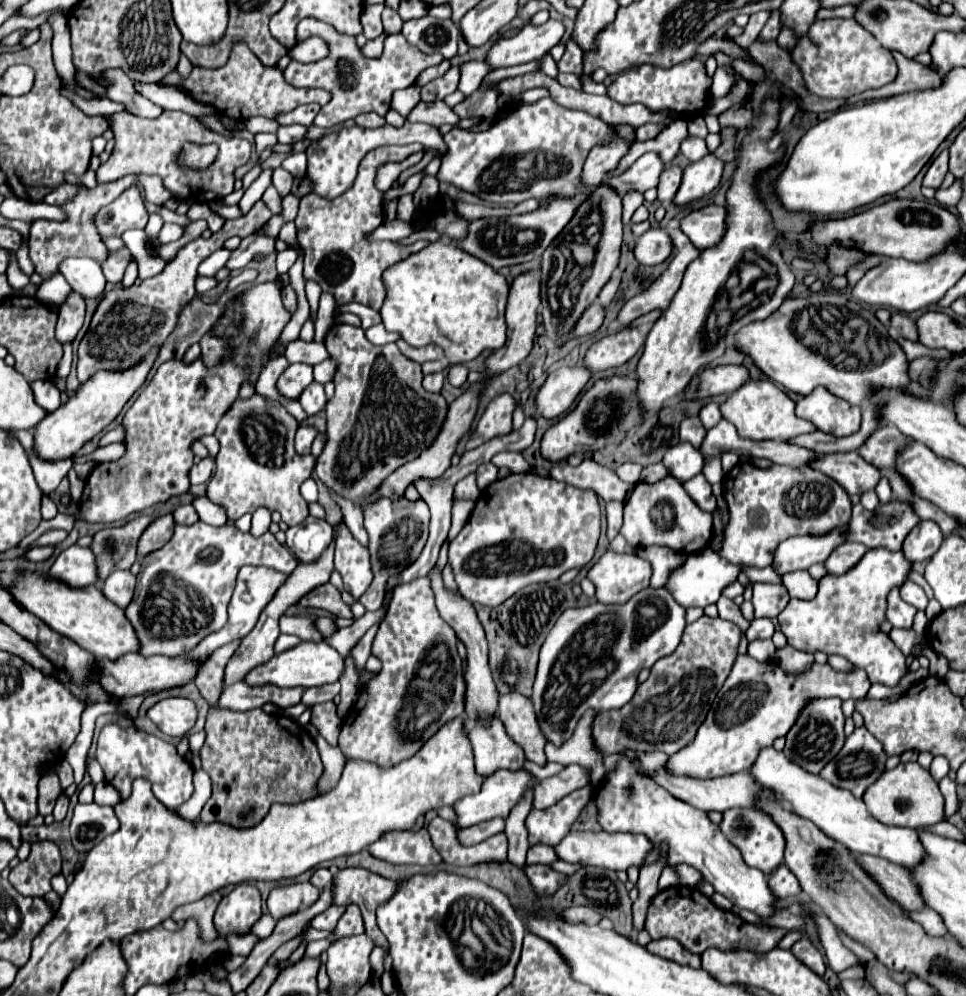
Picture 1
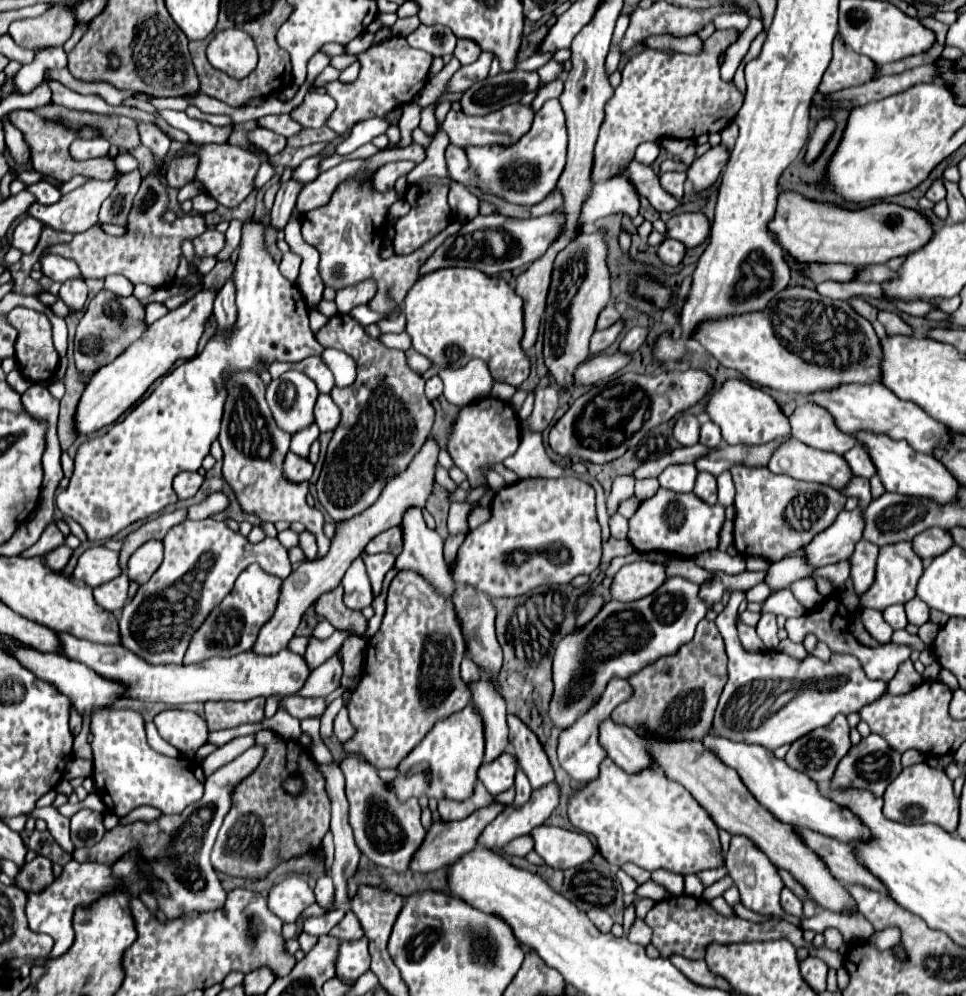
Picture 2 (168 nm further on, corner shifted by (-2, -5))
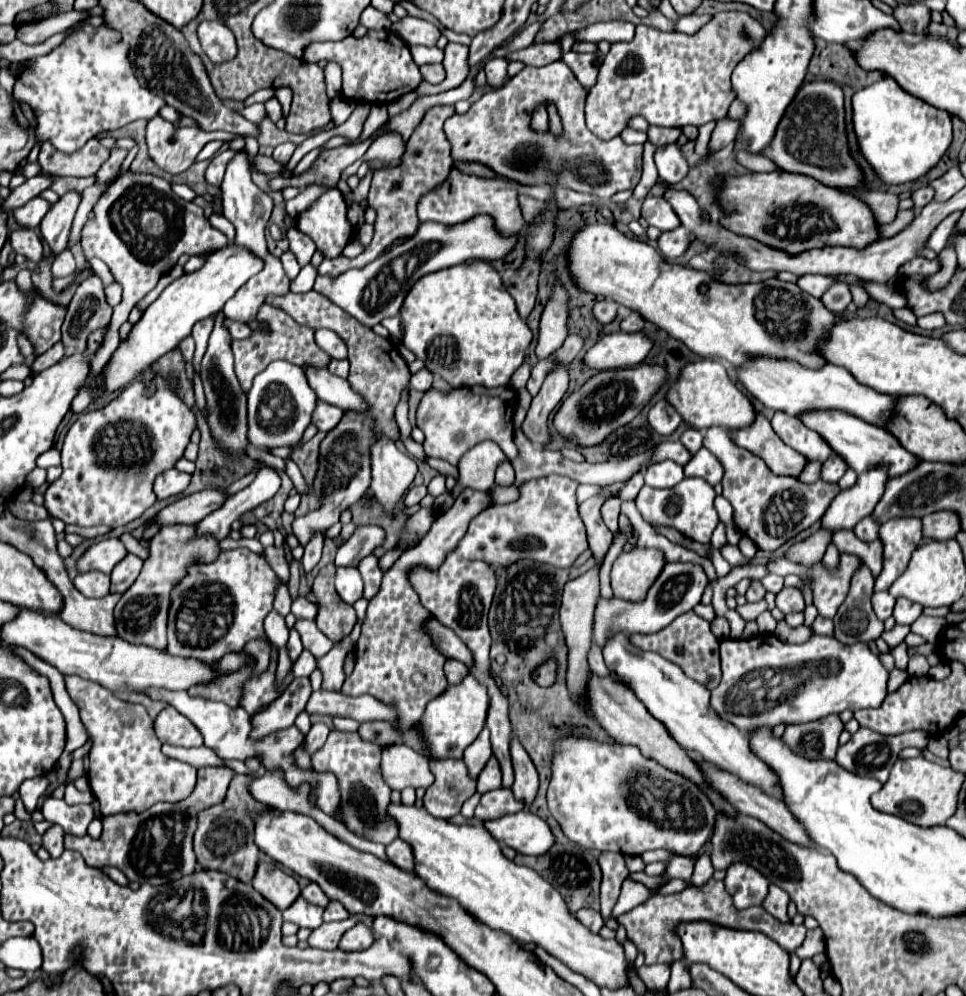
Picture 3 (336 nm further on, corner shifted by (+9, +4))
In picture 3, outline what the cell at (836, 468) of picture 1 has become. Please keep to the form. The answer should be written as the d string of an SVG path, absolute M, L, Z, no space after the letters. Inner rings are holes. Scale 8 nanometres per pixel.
M757 413L755 421L749 427L729 431L729 435L735 445L761 457L775 475L795 477L797 471L801 471L801 467L807 463L805 459L801 459L801 455L797 455L797 451L785 447L785 443L777 439L769 419L765 419L761 413Z

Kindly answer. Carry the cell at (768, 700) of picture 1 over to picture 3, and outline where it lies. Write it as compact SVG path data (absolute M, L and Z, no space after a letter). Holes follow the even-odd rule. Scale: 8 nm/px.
M769 633L743 641L723 639L721 671L721 683L711 691L711 707L745 733L763 725L813 721L845 709L881 707L889 681L889 671L867 643L843 645L815 633L801 645L779 641Z

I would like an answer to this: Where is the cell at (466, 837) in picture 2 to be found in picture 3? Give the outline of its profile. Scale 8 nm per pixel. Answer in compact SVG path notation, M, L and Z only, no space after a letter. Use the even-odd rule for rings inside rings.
M395 839L391 841L387 847L385 847L385 853L387 853L387 859L397 865L399 869L403 871L413 871L413 853L409 851L409 845L407 843L401 843L401 839Z

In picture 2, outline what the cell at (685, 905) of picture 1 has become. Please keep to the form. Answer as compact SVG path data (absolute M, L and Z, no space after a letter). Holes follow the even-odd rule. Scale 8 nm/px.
M670 896L670 898L664 898L660 902L654 904L654 908L646 914L644 922L654 930L652 934L652 944L660 950L660 954L664 958L668 958L670 954L682 954L686 958L692 958L692 960L700 960L704 958L706 954L706 948L712 944L712 942L718 942L718 944L732 944L732 942L766 942L766 940L780 940L780 938L786 938L790 940L796 948L802 948L802 946L808 946L810 948L810 954L812 956L818 956L833 969L839 969L843 965L843 960L840 954L836 951L828 950L828 948L822 948L822 950L814 950L812 944L806 944L804 938L802 938L802 930L786 920L770 920L766 924L752 924L748 920L742 920L742 918L726 918L726 916L720 916L712 906L710 902L702 900L702 898L694 898L694 896Z

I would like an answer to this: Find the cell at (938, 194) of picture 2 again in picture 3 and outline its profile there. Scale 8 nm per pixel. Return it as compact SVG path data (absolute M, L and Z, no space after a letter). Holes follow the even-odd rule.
M921 187L913 193L913 201L915 201L915 209L919 211L921 207L925 207L929 201L933 199L933 189L931 187Z

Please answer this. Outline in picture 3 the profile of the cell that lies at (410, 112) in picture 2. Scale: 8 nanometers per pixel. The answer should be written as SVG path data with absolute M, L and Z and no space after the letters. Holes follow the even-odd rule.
M447 43L445 59L443 59L445 79L441 83L437 83L437 85L421 85L417 91L421 95L437 95L437 93L459 87L465 81L465 77L469 75L469 71L471 71L471 67L467 63L467 55L469 55L469 49L465 45Z

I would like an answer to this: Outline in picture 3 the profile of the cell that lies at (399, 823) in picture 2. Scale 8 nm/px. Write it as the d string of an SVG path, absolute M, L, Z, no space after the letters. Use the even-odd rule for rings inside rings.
M333 729L325 745L311 753L311 763L315 771L331 771L341 781L341 815L345 815L345 825L351 831L369 831L369 841L391 843L397 837L397 827L389 823L385 827L385 807L391 801L391 787L381 775L381 747L361 739L359 733L343 733Z

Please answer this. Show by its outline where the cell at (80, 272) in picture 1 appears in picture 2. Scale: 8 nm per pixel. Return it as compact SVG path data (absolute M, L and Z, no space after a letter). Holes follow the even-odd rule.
M50 254L50 256L44 256L40 264L42 264L42 274L52 278L52 280L56 280L56 282L82 278L82 272L80 272L80 268L76 266L74 260Z

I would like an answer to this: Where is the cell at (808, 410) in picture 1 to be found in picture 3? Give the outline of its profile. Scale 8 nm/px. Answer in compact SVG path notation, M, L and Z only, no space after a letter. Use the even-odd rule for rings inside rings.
M777 411L775 417L771 419L771 425L773 431L779 435L779 439L797 453L801 453L807 461L825 463L833 453L829 451L829 445L825 445L825 441L815 431L801 427L801 423L797 423L797 417L781 415L781 411Z

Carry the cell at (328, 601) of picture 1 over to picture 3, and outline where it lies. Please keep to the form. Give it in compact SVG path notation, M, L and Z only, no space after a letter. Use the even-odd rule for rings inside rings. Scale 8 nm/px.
M325 565L313 583L313 593L317 595L321 607L317 613L317 627L325 633L333 643L339 643L347 637L357 621L355 609L347 605L339 593L335 591L335 565Z

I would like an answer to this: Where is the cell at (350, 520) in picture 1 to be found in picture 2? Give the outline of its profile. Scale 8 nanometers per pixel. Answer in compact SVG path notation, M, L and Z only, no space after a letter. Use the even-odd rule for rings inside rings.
M362 552L362 560L368 568L368 576L370 576L370 582L372 582L372 590L374 590L374 596L380 594L382 590L382 580L386 576L386 572L392 568L394 564L394 556L390 554L368 554L368 552Z

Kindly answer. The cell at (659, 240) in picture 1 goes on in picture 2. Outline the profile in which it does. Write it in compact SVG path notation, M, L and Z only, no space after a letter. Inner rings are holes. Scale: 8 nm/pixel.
M674 238L662 240L660 246L656 248L656 256L658 256L664 264L668 264L668 266L678 266L678 264L682 262L684 254L686 254L684 244L680 244L680 242L674 240Z

